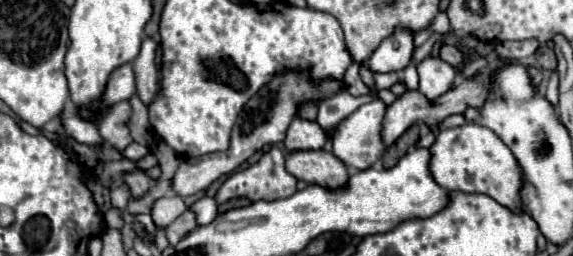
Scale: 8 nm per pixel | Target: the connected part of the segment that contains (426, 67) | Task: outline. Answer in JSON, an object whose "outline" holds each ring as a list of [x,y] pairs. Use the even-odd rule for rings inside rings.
{"outline":[[[425,58],[419,66],[419,92],[435,102],[441,94],[449,92],[455,84],[455,70],[441,58]]]}

